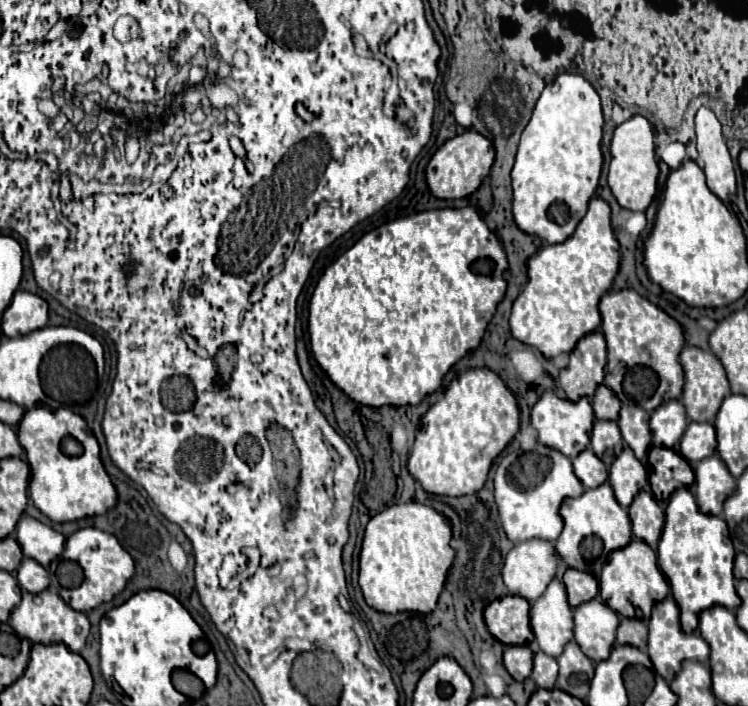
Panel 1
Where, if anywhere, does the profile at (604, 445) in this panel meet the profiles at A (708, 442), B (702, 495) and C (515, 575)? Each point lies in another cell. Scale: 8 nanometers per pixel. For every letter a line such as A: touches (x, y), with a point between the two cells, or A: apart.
A: apart
B: apart
C: apart

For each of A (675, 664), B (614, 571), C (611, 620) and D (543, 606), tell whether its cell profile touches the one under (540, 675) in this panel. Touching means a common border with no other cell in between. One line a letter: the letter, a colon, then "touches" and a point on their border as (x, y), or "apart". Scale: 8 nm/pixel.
A: apart
B: apart
C: apart
D: touches (545, 652)

